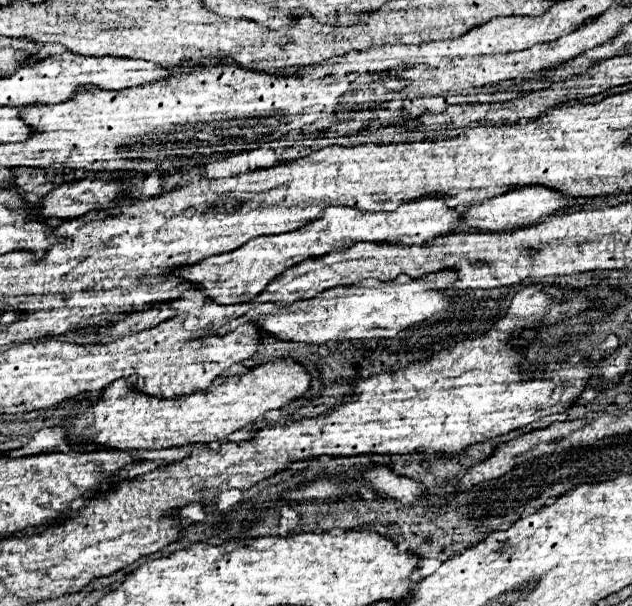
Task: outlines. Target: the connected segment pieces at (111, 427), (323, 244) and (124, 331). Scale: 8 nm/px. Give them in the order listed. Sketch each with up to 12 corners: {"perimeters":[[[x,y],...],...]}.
{"perimeters":[[[274,359],[210,391],[150,397],[132,377],[70,415],[108,449],[210,443],[310,389]],[[442,197],[328,207],[302,229],[176,269],[220,305],[358,241],[426,243],[462,221]],[[168,305],[150,307],[110,325],[118,339],[156,327],[176,313]]]}

